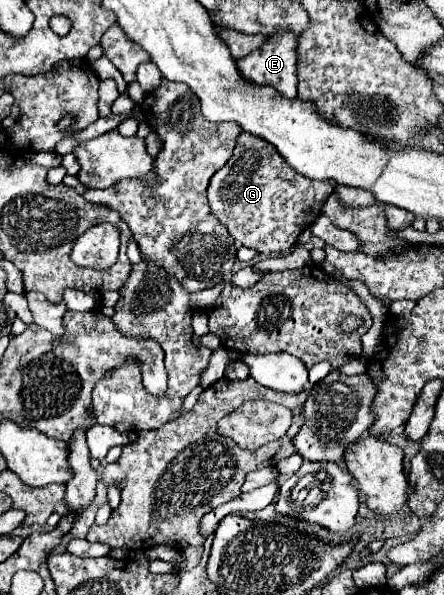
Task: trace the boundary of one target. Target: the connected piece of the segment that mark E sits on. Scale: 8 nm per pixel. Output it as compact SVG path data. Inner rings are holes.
M279 31L275 35L269 35L257 51L251 51L249 55L245 55L237 61L241 75L249 83L271 85L281 95L295 97L297 95L297 39L299 39L299 35L293 31Z

